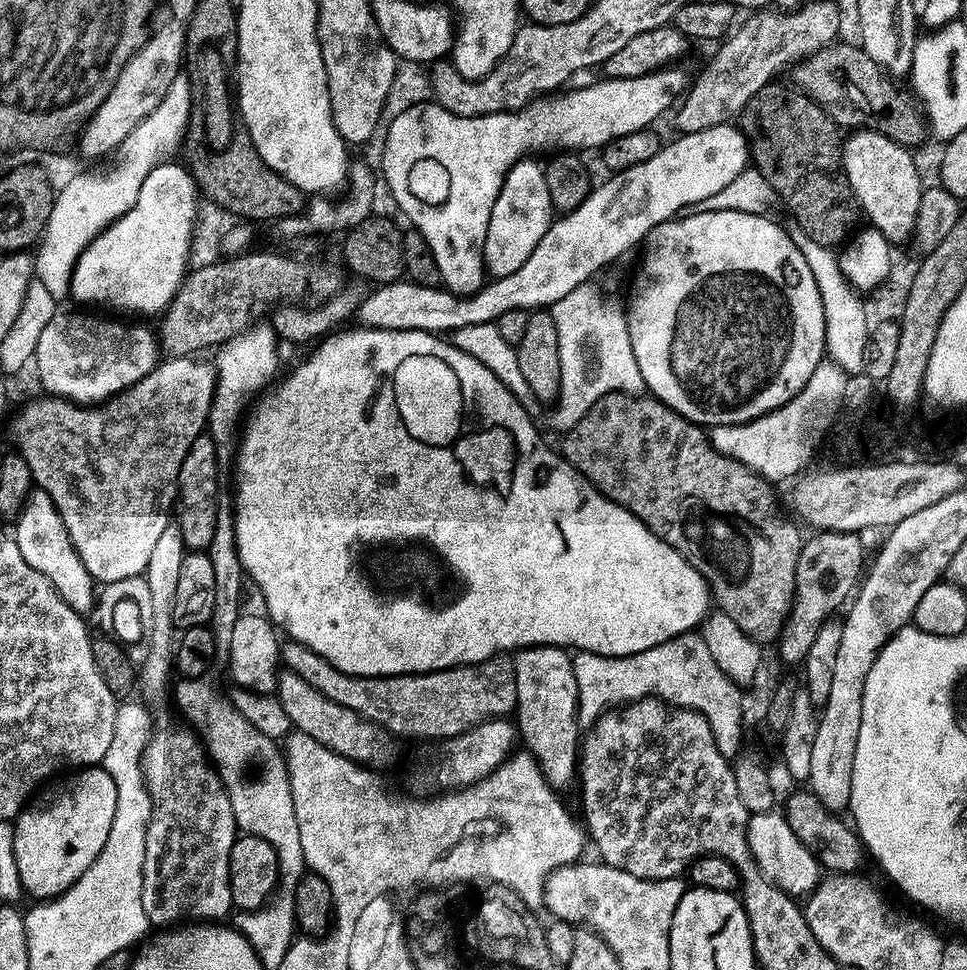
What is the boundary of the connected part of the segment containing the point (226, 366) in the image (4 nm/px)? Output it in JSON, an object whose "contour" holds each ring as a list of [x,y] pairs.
{"contour":[[[260,320],[253,323],[244,333],[232,336],[217,347],[214,354],[216,358],[212,360],[216,371],[216,384],[208,411],[206,428],[209,433],[233,432],[234,434],[239,431],[250,401],[264,390],[262,388],[278,372],[280,354],[277,345],[279,346],[275,328],[271,323]]]}

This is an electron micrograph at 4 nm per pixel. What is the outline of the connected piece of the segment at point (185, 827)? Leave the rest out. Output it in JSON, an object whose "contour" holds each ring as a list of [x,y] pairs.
{"contour":[[[157,727],[148,740],[148,745],[144,747],[144,757],[140,765],[144,771],[144,785],[148,787],[148,793],[152,796],[152,817],[146,830],[146,862],[142,870],[142,906],[146,909],[146,918],[149,925],[157,929],[164,930],[169,926],[179,925],[184,921],[192,922],[220,922],[225,919],[224,915],[228,911],[233,911],[232,895],[230,894],[230,850],[234,846],[238,829],[234,810],[230,806],[228,792],[224,788],[224,783],[220,781],[220,773],[206,759],[206,748],[199,735],[191,727],[184,728],[160,728]]]}

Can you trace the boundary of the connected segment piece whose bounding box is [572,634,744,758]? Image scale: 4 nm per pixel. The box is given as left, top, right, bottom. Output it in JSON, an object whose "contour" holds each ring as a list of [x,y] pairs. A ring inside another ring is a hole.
{"contour":[[[703,635],[675,636],[650,650],[629,656],[599,656],[577,651],[572,656],[574,678],[578,682],[578,723],[587,730],[610,706],[631,704],[634,700],[666,700],[677,708],[692,708],[708,719],[714,742],[723,756],[741,755],[740,739],[744,736],[744,708],[740,705],[741,689],[714,662],[706,650]]]}

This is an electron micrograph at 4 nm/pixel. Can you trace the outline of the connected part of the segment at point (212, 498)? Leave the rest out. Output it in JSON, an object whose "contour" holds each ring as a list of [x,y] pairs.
{"contour":[[[208,434],[194,438],[190,450],[186,450],[186,458],[182,458],[182,470],[178,470],[174,522],[182,532],[185,549],[193,552],[204,552],[214,542],[216,498],[222,492],[220,476],[216,473],[216,444],[211,439],[215,440]]]}

